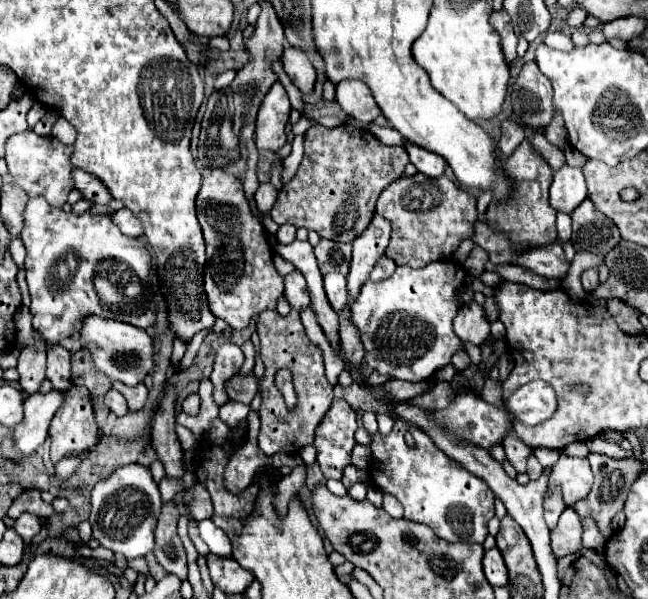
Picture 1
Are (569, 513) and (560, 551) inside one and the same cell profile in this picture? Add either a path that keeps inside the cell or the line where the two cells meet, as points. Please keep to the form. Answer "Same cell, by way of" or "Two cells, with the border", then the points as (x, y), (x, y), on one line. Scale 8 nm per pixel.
Same cell, by way of (568, 533)

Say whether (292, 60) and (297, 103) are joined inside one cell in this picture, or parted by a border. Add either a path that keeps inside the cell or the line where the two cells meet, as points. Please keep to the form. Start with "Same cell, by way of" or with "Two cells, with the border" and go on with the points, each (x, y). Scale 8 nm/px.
Two cells, with the border (280, 61), (283, 63), (283, 69), (291, 78), (291, 81), (303, 94)

